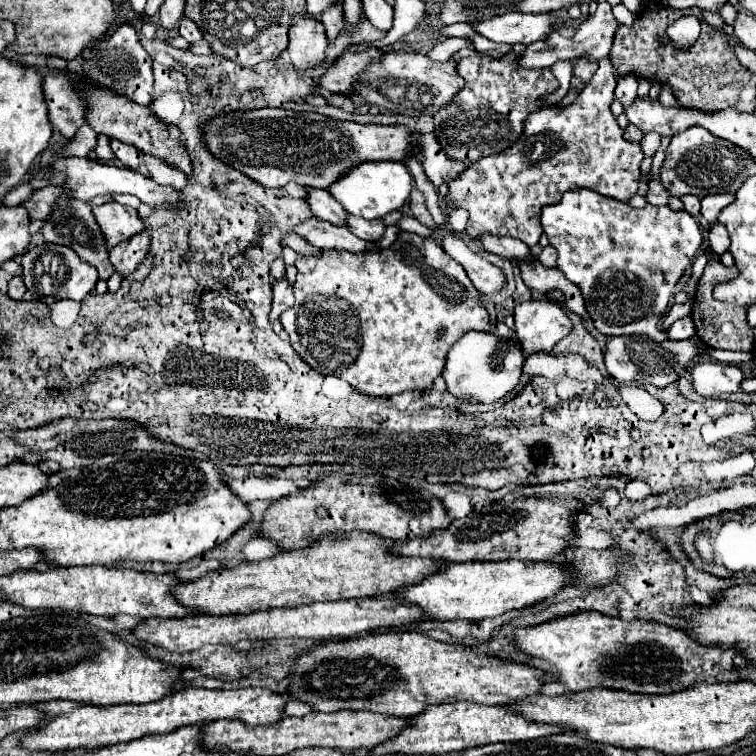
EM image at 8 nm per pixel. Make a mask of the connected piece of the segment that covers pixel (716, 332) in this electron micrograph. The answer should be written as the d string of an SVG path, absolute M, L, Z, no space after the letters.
M709 259L705 265L705 271L697 283L691 317L693 317L695 327L697 327L697 337L711 349L727 349L727 351L753 351L755 349L755 337L753 337L753 329L747 323L745 305L717 301L713 297L713 289L719 283L727 283L733 277L737 277L737 271L739 271L737 267L725 267L721 261Z

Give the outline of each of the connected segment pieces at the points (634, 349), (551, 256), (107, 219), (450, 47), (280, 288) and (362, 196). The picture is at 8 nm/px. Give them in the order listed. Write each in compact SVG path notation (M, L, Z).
M619 335L609 337L605 347L605 367L607 373L621 381L639 381L639 383L651 383L657 387L667 387L669 383L677 381L681 377L681 371L689 369L697 359L697 345L693 341L663 341L657 343L649 339L647 335Z
M553 245L543 247L543 251L541 251L541 255L539 255L539 261L541 261L545 267L555 267L555 263L557 263L557 251L555 251L555 247L553 247Z
M115 201L105 203L101 207L93 207L93 215L107 239L107 247L115 247L145 229L143 219L133 207L119 205Z
M461 37L443 39L441 43L437 43L437 45L427 53L427 57L433 59L433 61L447 61L447 59L449 59L457 49L461 49L461 47L467 47L465 39L461 39Z
M279 279L279 281L273 281L273 309L269 313L269 319L275 321L279 319L279 315L289 309L293 305L293 287L287 279Z
M365 161L343 173L327 191L345 207L347 213L363 219L379 219L395 209L401 209L411 193L413 179L407 167L399 161Z

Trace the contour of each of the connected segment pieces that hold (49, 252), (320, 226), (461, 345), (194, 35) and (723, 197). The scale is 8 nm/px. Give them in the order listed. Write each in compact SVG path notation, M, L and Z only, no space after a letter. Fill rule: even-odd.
M43 243L33 249L29 249L23 255L23 281L25 287L35 295L35 299L51 305L59 299L73 299L73 301L83 301L97 283L97 269L85 261L79 259L79 255L65 247L65 245L55 245L55 243Z
M315 217L293 227L297 235L301 235L309 245L319 249L347 249L351 253L375 249L373 243L355 237L347 227L337 227L327 221L319 221Z
M471 331L465 337L461 337L447 353L443 377L445 377L447 389L453 395L463 399L475 397L475 401L479 403L495 403L519 383L523 363L525 363L525 355L515 337L503 341L491 333Z
M181 19L179 21L179 35L187 41L187 43L197 43L201 39L201 33L197 29L197 25L191 19Z
M717 193L717 195L707 195L701 199L701 215L709 221L715 223L721 209L731 205L735 201L735 193Z

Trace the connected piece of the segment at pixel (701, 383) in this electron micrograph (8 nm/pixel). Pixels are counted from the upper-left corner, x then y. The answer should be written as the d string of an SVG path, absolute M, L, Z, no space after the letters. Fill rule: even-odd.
M701 361L695 363L689 369L689 373L693 391L701 397L735 393L739 389L739 383L743 381L743 371L737 365L725 365L725 363Z

